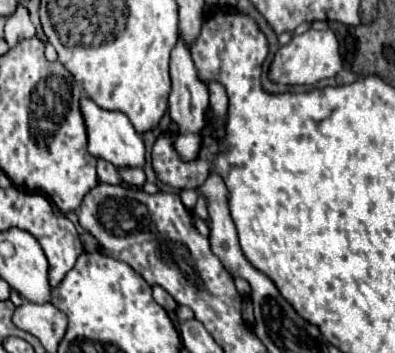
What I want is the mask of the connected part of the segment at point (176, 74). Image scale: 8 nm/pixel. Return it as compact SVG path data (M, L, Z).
M179 34L177 44L171 52L171 62L169 62L169 74L171 74L171 94L169 94L169 114L175 124L179 124L179 138L175 142L175 150L183 160L193 160L199 152L199 132L203 130L205 124L205 110L209 104L209 90L207 86L197 80L197 70L191 60L191 52Z

